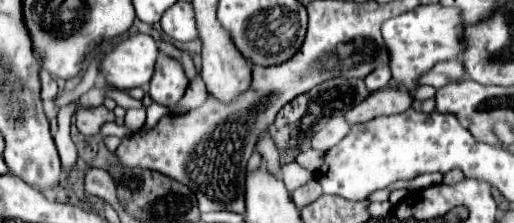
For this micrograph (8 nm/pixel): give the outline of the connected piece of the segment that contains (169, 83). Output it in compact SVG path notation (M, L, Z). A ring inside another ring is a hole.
M161 54L155 64L155 74L151 80L151 90L149 90L151 100L161 106L173 106L183 98L185 88L187 88L187 78L179 60Z

